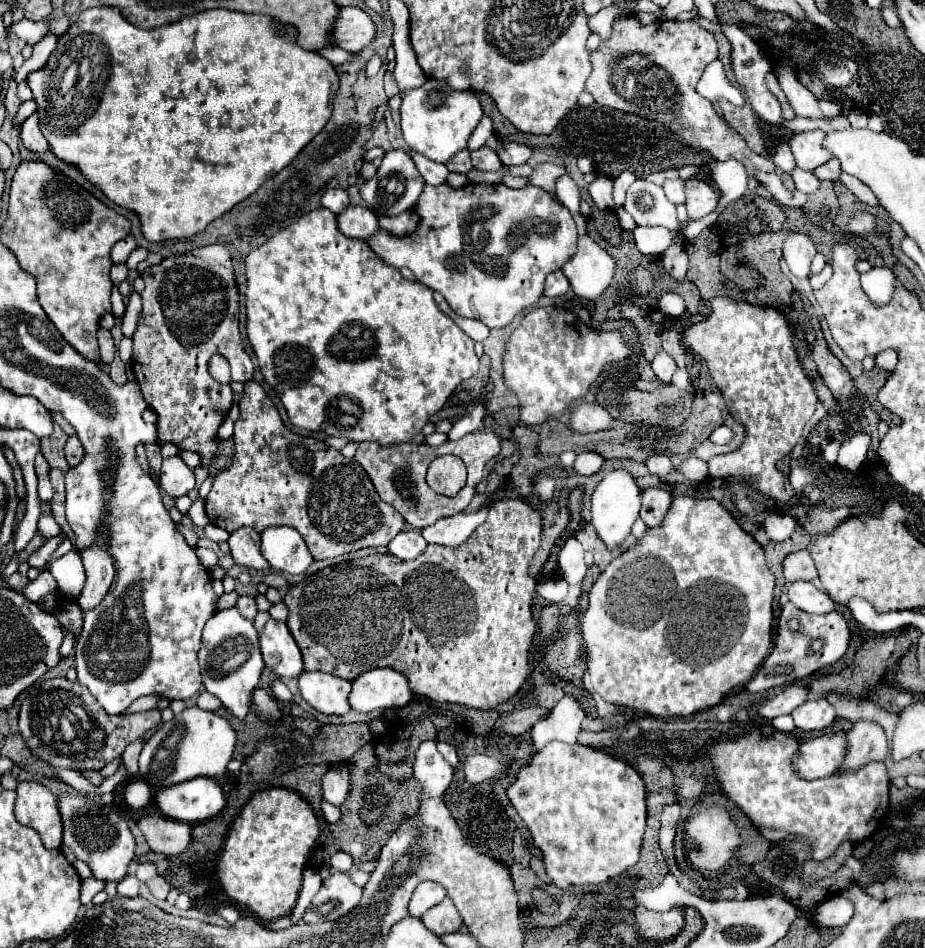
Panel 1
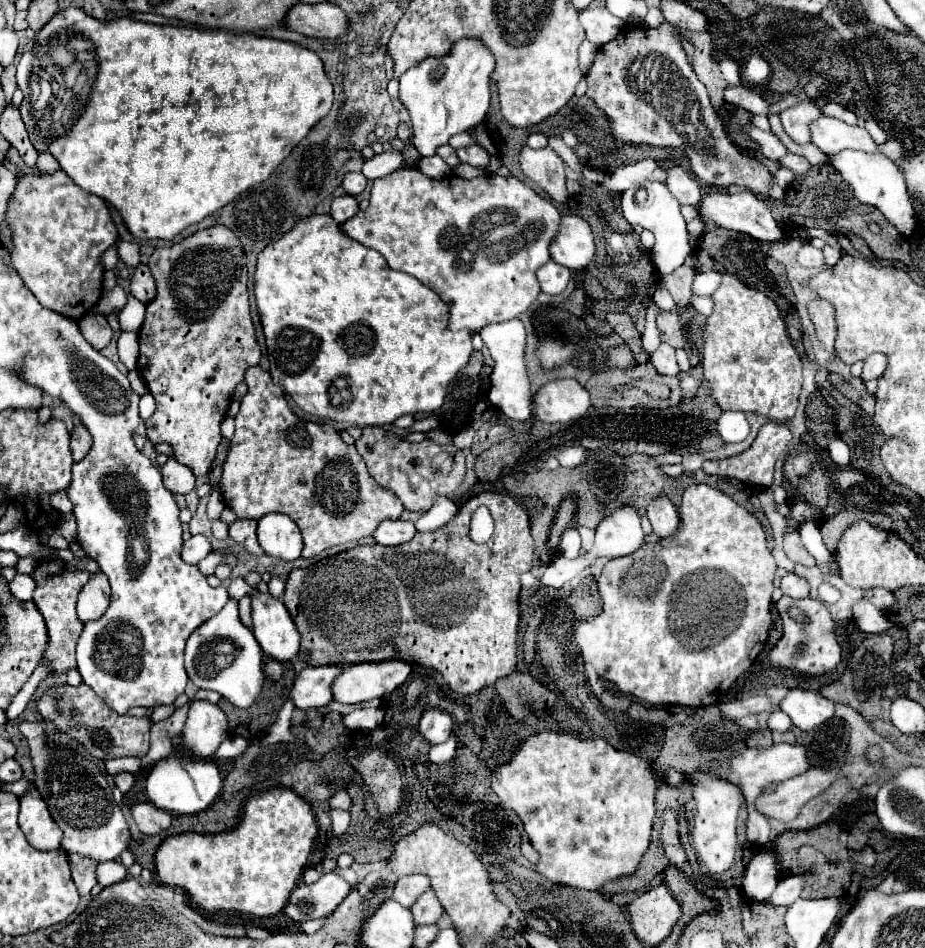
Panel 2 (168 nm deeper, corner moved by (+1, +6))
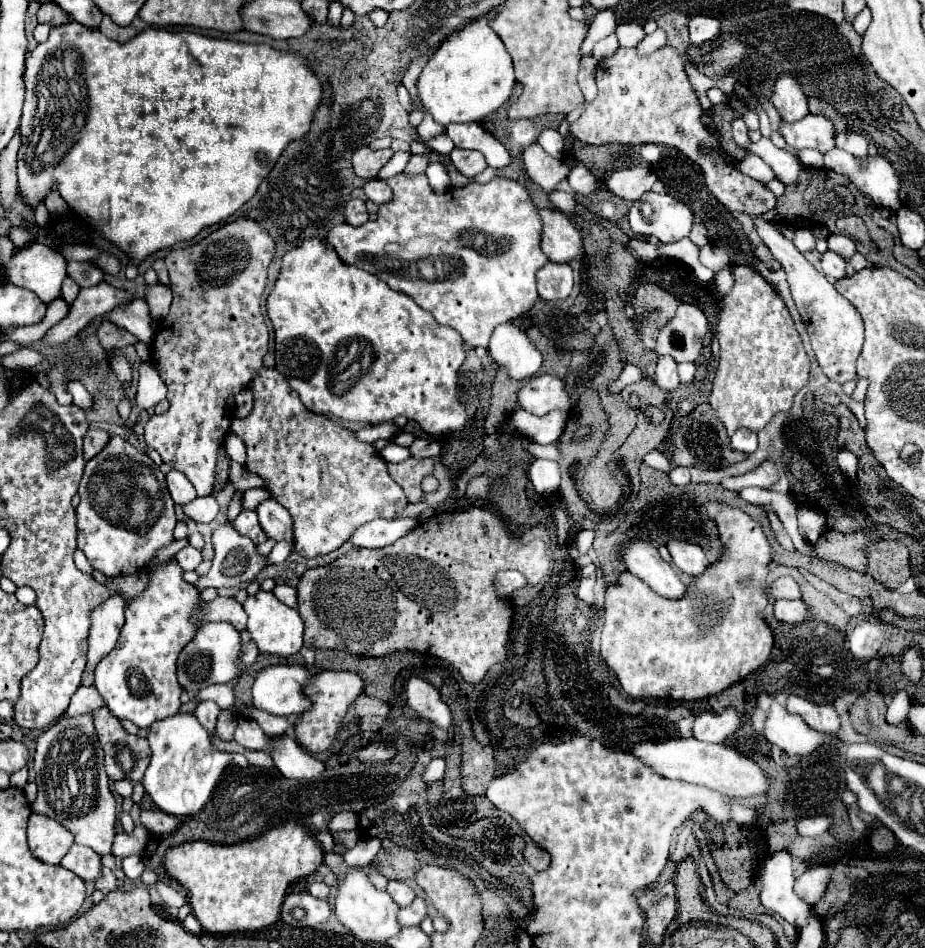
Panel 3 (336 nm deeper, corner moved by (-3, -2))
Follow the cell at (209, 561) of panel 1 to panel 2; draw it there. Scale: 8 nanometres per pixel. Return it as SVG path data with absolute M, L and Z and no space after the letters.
M190 536L182 546L182 560L188 564L198 564L212 550L210 540L206 536Z

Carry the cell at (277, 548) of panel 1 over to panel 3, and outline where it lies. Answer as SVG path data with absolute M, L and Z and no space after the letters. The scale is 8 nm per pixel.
M264 500L256 508L256 514L258 514L260 526L262 526L262 530L266 532L268 538L272 538L276 542L288 542L288 544L294 542L292 516L276 500Z

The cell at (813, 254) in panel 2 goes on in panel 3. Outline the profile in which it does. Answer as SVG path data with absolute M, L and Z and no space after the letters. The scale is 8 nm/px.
M830 250L822 254L822 262L820 264L822 264L822 272L826 276L830 276L830 278L836 278L836 280L846 274L846 266L848 266L838 254L834 254Z

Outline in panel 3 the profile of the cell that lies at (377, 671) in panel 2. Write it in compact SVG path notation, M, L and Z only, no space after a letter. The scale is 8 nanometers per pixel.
M318 672L312 676L310 684L306 684L304 692L312 700L310 712L302 714L302 720L296 724L298 742L310 752L326 752L334 740L334 736L345 724L346 713L352 702L364 694L364 680L354 672Z

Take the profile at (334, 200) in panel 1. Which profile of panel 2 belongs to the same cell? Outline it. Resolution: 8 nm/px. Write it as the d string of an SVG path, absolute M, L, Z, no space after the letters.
M350 172L350 174L346 174L344 176L344 182L342 182L342 188L346 190L346 194L352 194L352 196L356 196L356 194L360 194L364 188L366 188L366 178L364 178L364 174L362 172Z

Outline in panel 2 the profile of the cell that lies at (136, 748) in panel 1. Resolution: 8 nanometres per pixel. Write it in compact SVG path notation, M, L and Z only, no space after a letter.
M130 772L118 774L118 776L114 776L114 782L116 782L116 786L120 788L120 792L126 794L126 792L130 790L130 786L134 784L134 774L130 774Z

